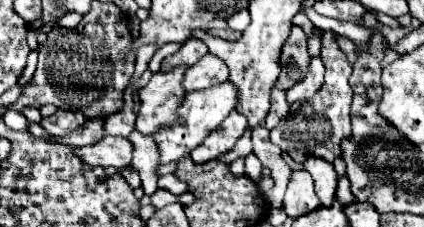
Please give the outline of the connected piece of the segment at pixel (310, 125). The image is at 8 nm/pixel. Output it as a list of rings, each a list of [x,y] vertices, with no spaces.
[[[334,31],[322,33],[322,61],[326,67],[324,85],[318,93],[318,97],[304,101],[304,103],[292,103],[290,115],[282,125],[274,127],[270,131],[270,141],[278,145],[282,151],[286,151],[296,163],[302,163],[306,157],[316,155],[326,161],[334,161],[340,157],[340,141],[344,137],[350,137],[350,101],[352,101],[352,89],[348,83],[348,77],[352,73],[352,65],[344,51],[338,47],[338,35]]]

